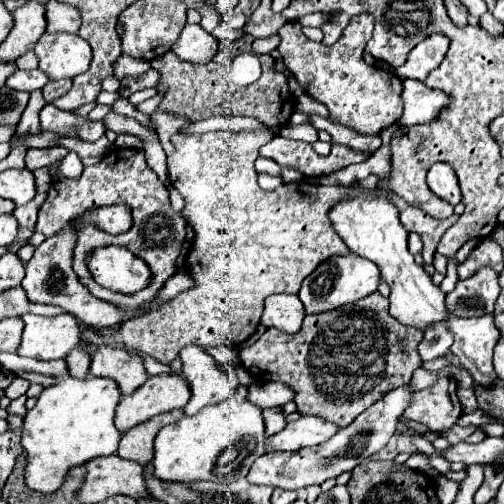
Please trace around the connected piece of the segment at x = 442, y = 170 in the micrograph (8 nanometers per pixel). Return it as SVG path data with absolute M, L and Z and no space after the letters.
M435 163L427 175L429 189L443 201L457 205L461 201L461 189L455 177L455 171L447 163Z

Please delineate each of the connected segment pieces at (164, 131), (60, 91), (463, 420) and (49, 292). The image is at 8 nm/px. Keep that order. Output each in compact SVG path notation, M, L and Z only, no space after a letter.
M155 111L153 115L151 115L151 119L157 123L157 135L159 135L159 141L161 141L161 145L163 145L163 149L167 151L167 153L171 153L173 149L173 145L171 145L171 141L169 141L169 137L173 135L173 133L177 133L177 129L181 129L181 127L185 127L185 125L189 125L189 121L185 119L185 117L179 117L179 115L173 115L173 113L159 113L159 111Z
M63 79L63 81L49 81L45 87L43 87L43 95L47 101L53 101L61 95L65 95L69 89L71 89L71 79Z
M475 411L475 413L471 413L471 415L461 415L461 417L457 419L457 425L461 425L461 427L467 427L467 425L479 427L479 425L485 425L485 423L491 423L491 421L493 421L493 417L485 415L483 411Z
M63 229L61 233L46 238L37 249L33 259L27 263L27 275L21 283L21 287L27 291L29 301L33 303L47 303L47 305L59 305L67 313L75 315L87 325L95 327L111 327L119 323L121 309L117 309L111 303L101 303L101 299L95 299L87 287L79 283L79 277L75 275L71 263L73 263L73 245L75 245L75 233Z

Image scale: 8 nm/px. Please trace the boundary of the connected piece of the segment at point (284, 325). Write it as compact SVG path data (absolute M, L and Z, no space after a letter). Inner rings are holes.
M271 295L265 299L261 317L263 327L275 327L283 333L297 333L305 317L303 303L297 295Z

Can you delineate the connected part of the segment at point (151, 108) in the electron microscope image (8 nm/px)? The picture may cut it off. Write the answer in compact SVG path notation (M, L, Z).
M157 93L155 96L138 104L136 107L138 110L146 112L146 114L150 116L158 107L161 99L163 99L163 95L161 95L161 93Z

